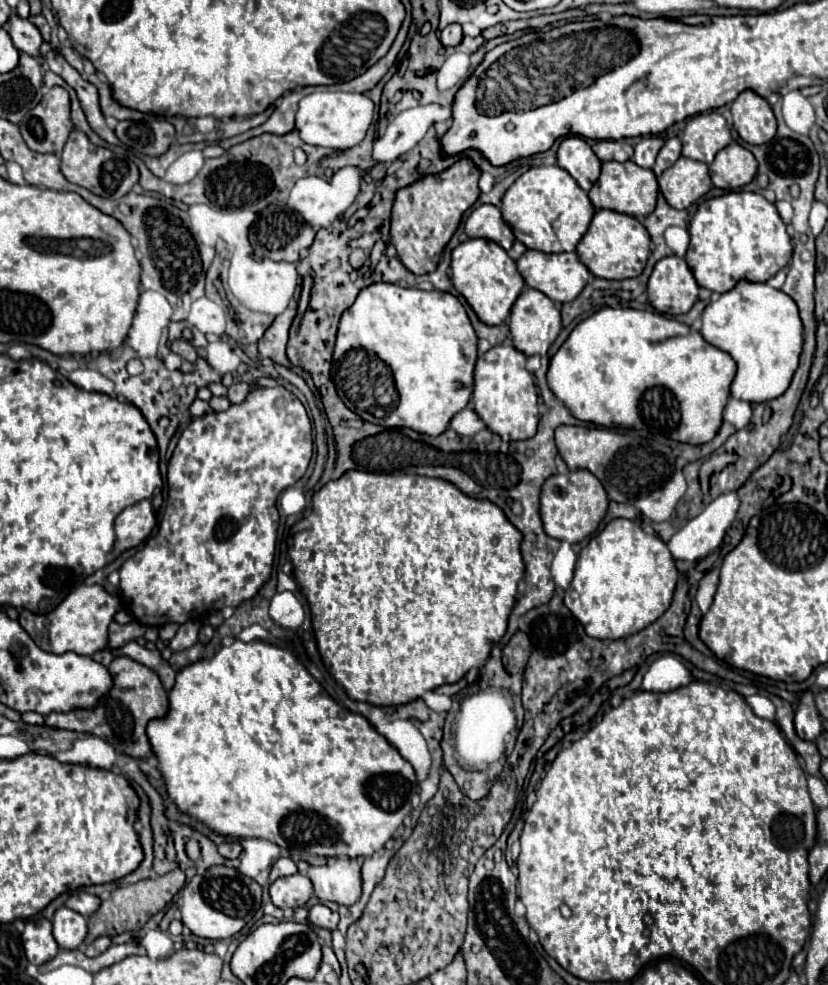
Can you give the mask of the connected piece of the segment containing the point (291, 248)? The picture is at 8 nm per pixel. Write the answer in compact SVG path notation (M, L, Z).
M272 204L266 210L260 212L258 220L254 222L254 234L252 234L252 248L254 254L260 258L270 260L286 260L286 262L300 262L300 252L308 250L316 238L316 230L298 216L298 212L290 210L284 204Z

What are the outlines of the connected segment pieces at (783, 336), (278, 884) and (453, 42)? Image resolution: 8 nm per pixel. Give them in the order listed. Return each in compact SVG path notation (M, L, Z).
M738 282L734 290L724 292L716 302L706 306L700 334L706 342L728 352L736 360L738 372L730 386L734 398L768 402L790 386L802 352L802 320L796 302L782 290L774 290L768 284Z
M292 874L292 876L278 878L270 886L270 898L278 908L304 906L310 900L312 892L314 892L314 888L310 884L310 878L302 876L302 874Z
M448 24L442 32L440 32L440 42L442 42L442 46L458 46L460 42L462 42L462 28L460 28L460 24Z

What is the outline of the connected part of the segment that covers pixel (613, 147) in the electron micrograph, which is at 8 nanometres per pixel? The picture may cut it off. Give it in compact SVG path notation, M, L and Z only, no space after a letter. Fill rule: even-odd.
M600 140L592 146L592 150L602 162L628 162L634 156L634 148L626 140Z

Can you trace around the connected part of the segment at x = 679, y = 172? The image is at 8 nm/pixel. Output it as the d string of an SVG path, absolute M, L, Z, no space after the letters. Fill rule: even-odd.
M684 156L658 178L658 184L666 202L678 210L692 206L712 188L708 166Z

